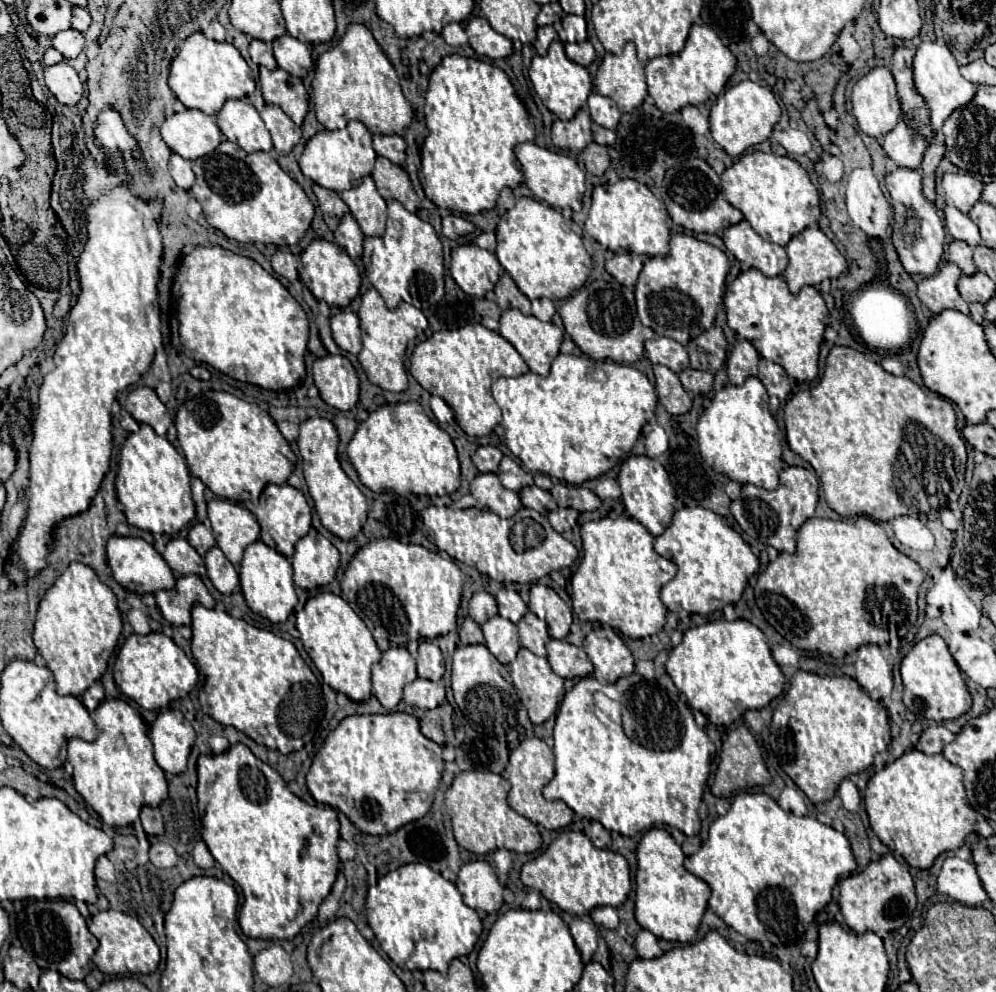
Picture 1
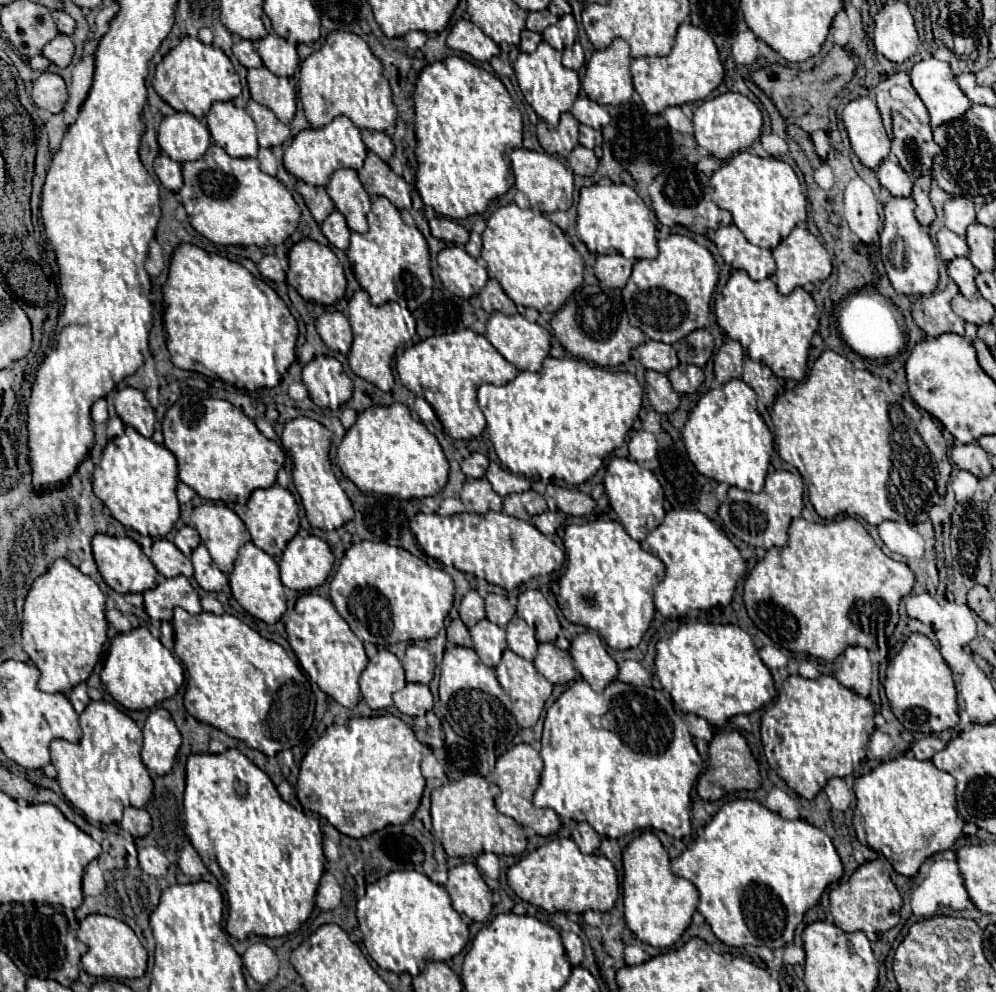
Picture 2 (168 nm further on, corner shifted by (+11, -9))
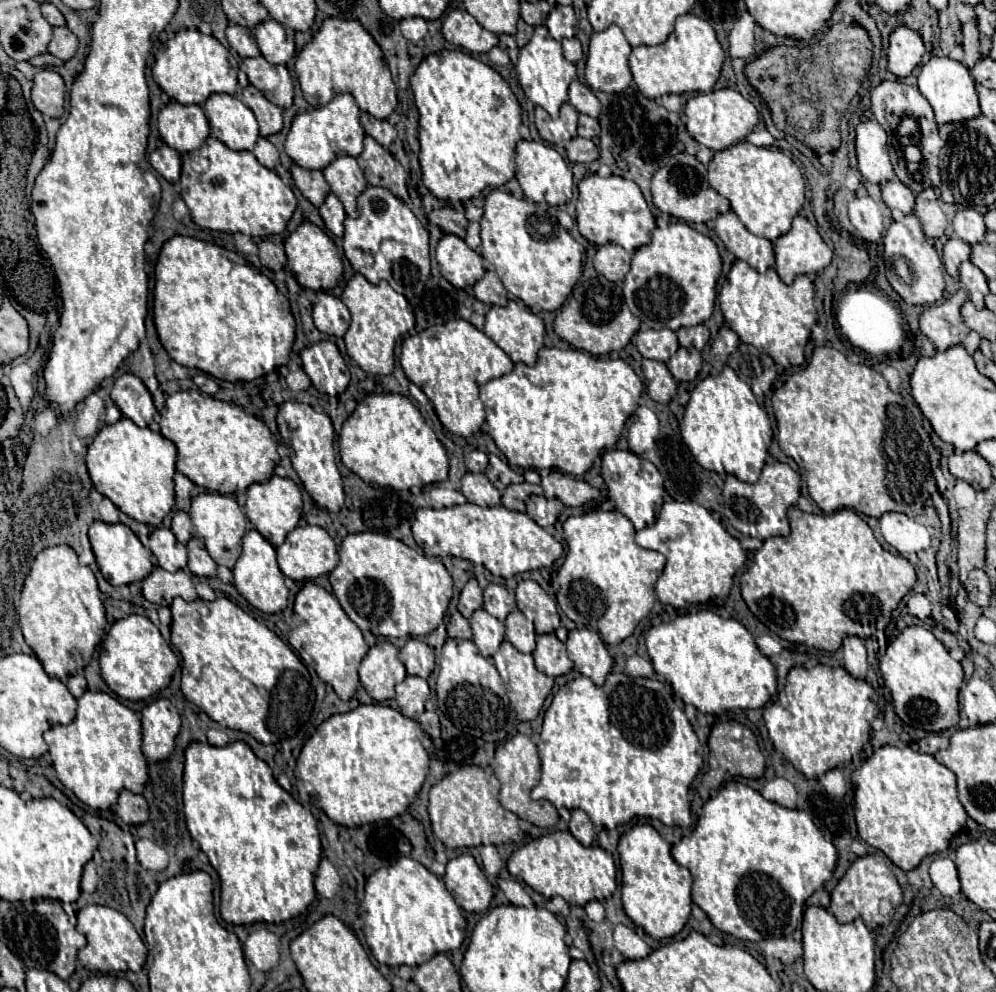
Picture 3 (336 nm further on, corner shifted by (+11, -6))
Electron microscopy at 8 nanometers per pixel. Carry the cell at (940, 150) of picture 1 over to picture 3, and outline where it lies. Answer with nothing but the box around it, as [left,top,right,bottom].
[914,188,946,238]

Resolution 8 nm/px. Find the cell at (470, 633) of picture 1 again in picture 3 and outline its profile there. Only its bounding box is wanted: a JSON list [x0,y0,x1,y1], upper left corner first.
[448,612,472,640]

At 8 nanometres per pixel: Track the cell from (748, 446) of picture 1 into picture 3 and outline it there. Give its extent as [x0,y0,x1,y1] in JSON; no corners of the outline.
[680,366,772,484]

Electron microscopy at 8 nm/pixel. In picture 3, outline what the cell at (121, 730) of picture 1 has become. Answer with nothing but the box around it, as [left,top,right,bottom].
[44,692,148,808]

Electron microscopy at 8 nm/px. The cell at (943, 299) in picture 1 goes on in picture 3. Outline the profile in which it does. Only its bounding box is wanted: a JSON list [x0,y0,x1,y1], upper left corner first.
[918,288,970,350]

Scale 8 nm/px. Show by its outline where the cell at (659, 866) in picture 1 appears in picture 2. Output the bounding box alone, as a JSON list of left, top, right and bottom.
[622,831,698,949]

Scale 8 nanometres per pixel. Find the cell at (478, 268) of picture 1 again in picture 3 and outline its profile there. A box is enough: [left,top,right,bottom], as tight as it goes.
[436,234,484,288]

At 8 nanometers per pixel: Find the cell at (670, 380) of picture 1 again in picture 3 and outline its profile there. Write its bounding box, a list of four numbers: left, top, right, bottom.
[642,360,676,404]

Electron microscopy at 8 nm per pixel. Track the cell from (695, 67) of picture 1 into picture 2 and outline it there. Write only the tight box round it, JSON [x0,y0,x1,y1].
[630,23,724,115]

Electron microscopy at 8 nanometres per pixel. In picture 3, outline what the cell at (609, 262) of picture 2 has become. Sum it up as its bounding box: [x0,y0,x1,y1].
[594,244,632,282]

